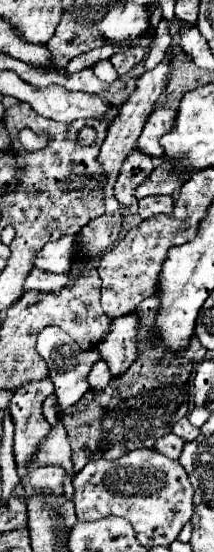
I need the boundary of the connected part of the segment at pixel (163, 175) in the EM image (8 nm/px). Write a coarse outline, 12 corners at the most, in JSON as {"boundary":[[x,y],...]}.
{"boundary":[[154,159],[152,175],[134,189],[134,203],[120,207],[124,217],[136,213],[142,197],[172,195],[188,175],[172,177],[172,163]]}

